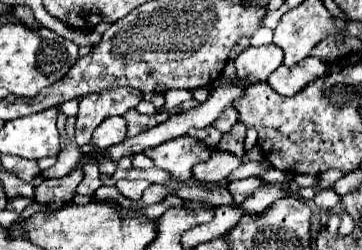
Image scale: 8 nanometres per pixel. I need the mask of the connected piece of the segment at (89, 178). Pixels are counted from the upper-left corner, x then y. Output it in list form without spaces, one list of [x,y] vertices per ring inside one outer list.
[[[82,154],[80,162],[84,164],[84,180],[80,182],[76,194],[82,194],[82,196],[94,196],[94,192],[98,190],[98,186],[102,186],[100,182],[100,170],[98,170],[98,164],[96,160],[90,156],[90,154]]]

